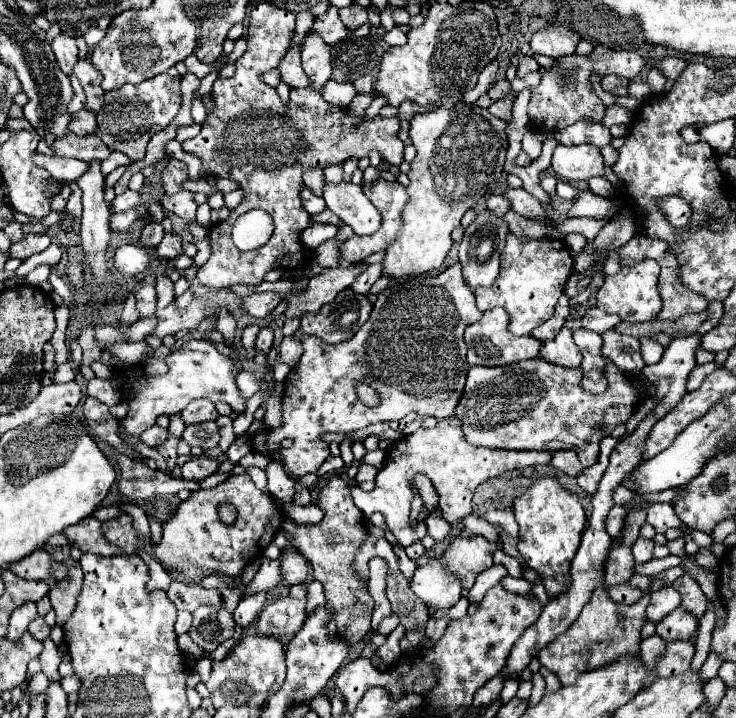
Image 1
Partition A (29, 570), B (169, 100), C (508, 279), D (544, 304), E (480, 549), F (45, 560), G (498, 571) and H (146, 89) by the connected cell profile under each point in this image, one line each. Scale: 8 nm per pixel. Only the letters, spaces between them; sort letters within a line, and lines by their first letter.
A F
B H
C D
E
G

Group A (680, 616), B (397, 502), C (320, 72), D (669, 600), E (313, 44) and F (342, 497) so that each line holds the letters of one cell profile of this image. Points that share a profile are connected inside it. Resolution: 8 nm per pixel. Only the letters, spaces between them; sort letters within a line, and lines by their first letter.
A
B
C E
D
F

